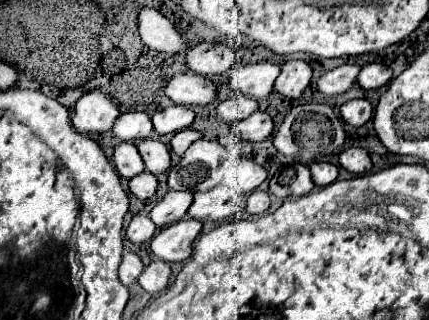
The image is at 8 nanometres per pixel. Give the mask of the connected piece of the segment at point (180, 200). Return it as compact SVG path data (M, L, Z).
M169 190L167 196L151 210L149 218L159 228L175 224L187 214L187 208L191 206L191 202L193 202L193 194L189 190Z

